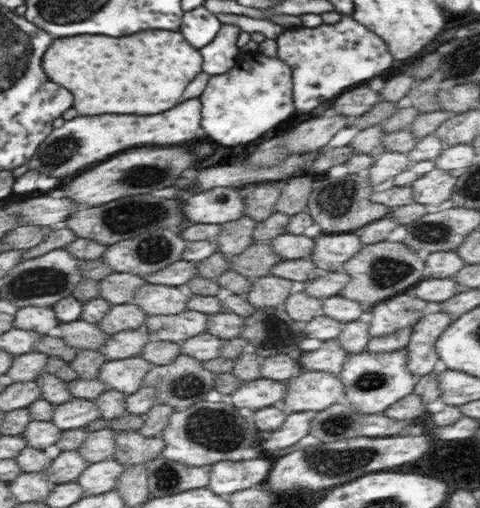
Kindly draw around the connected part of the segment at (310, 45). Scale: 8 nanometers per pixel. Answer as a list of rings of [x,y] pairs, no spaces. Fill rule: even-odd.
[[[341,16],[341,20],[337,24],[321,24],[317,28],[299,27],[279,35],[277,40],[277,56],[280,60],[291,65],[294,72],[294,103],[297,112],[311,112],[313,108],[317,108],[319,104],[323,104],[325,100],[333,99],[337,95],[343,93],[343,88],[351,88],[363,80],[369,80],[377,74],[381,74],[383,70],[388,70],[393,64],[391,52],[387,50],[387,46],[383,44],[383,40],[379,36],[375,36],[373,32],[365,30],[361,24],[357,24],[355,20],[351,20],[349,16]]]

